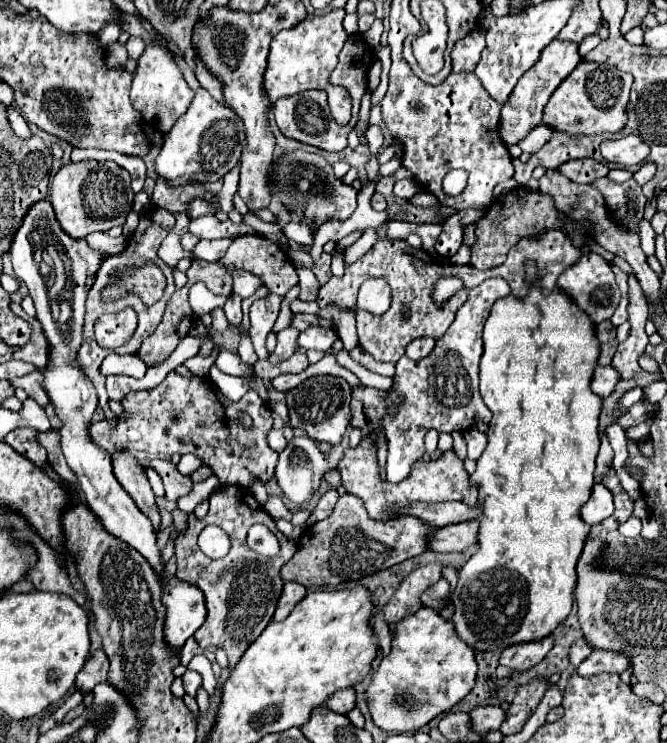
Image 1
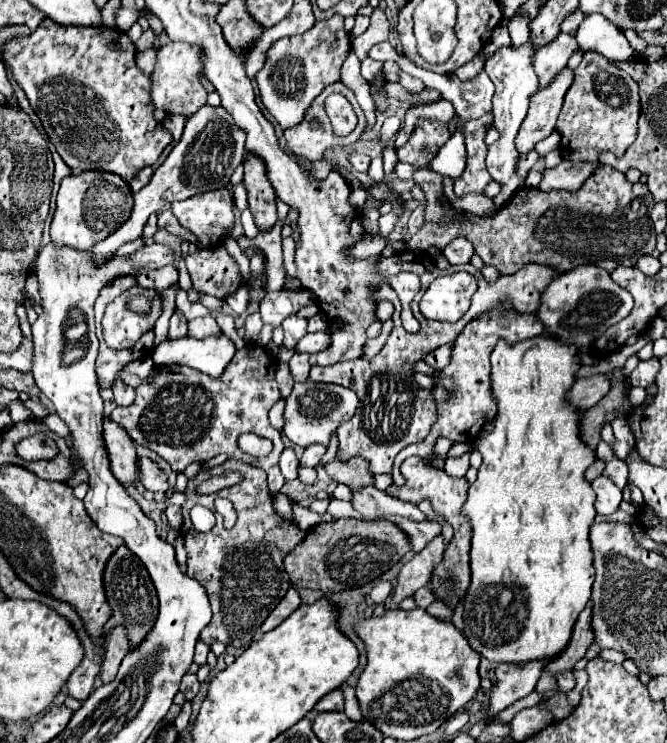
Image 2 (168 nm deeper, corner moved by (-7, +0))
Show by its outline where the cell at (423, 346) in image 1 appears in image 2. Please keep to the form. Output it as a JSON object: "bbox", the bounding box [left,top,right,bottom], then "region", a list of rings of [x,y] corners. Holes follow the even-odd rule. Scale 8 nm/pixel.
{"bbox":[424,344,452,370],"region":[[[446,344],[446,346],[436,348],[434,352],[430,352],[424,362],[438,368],[438,370],[442,370],[442,368],[446,368],[450,364],[450,354],[452,354],[452,344]]]}

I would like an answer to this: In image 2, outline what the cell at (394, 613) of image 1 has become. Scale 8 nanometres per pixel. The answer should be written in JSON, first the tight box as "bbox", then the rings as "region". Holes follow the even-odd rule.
{"bbox":[390,534,444,608],"region":[[[438,534],[420,554],[416,554],[410,562],[402,566],[396,578],[396,586],[392,588],[390,594],[390,606],[398,608],[398,604],[414,594],[418,588],[430,584],[432,570],[436,564],[440,564],[444,554],[444,536]]]}

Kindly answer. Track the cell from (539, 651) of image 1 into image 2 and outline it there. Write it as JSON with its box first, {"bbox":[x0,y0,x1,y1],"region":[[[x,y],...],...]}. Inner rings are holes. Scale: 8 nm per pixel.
{"bbox":[486,664,542,722],"region":[[[498,664],[496,684],[490,690],[490,704],[486,706],[486,722],[494,720],[504,708],[514,704],[516,700],[528,696],[536,688],[542,668],[542,664],[526,664],[526,668],[516,668],[516,664]]]}

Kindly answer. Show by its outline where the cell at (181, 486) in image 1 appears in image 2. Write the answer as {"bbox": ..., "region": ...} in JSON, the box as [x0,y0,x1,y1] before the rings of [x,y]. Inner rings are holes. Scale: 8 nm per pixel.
{"bbox":[138,458,170,492],"region":[[[138,458],[138,472],[140,472],[140,480],[142,486],[150,492],[166,492],[170,486],[166,482],[166,474],[158,468],[158,464],[154,464],[150,458]]]}

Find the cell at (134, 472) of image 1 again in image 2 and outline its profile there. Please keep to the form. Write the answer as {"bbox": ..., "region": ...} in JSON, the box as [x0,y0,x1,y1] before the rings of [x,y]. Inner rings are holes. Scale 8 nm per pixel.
{"bbox":[102,416,138,484],"region":[[[104,416],[104,430],[102,438],[106,444],[106,452],[110,456],[110,470],[122,484],[134,484],[138,480],[136,470],[136,450],[130,436],[126,436],[126,430],[122,430],[110,416]]]}

